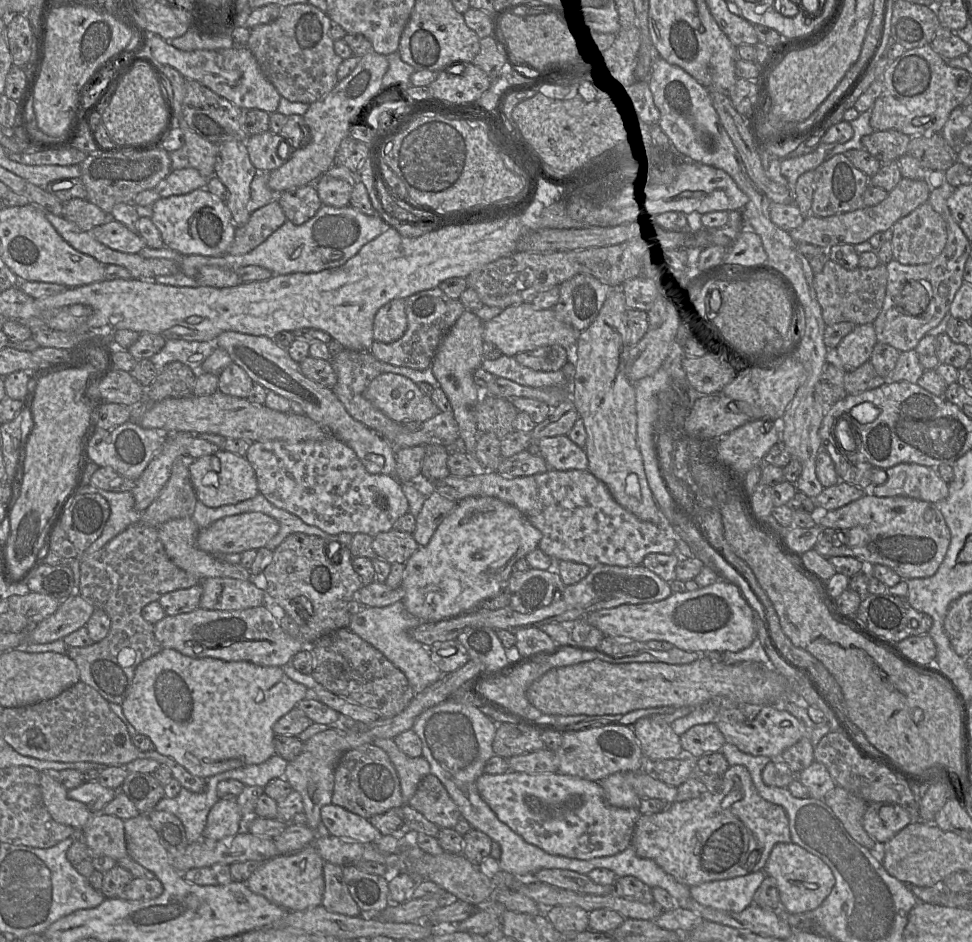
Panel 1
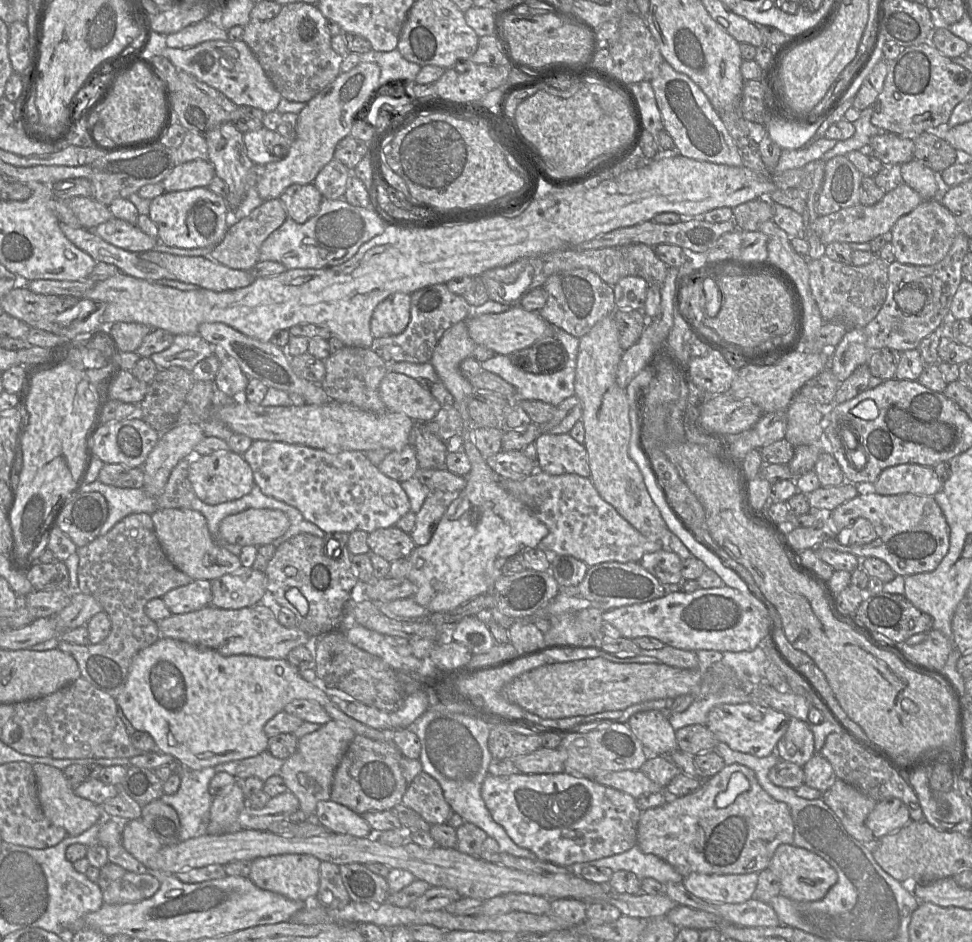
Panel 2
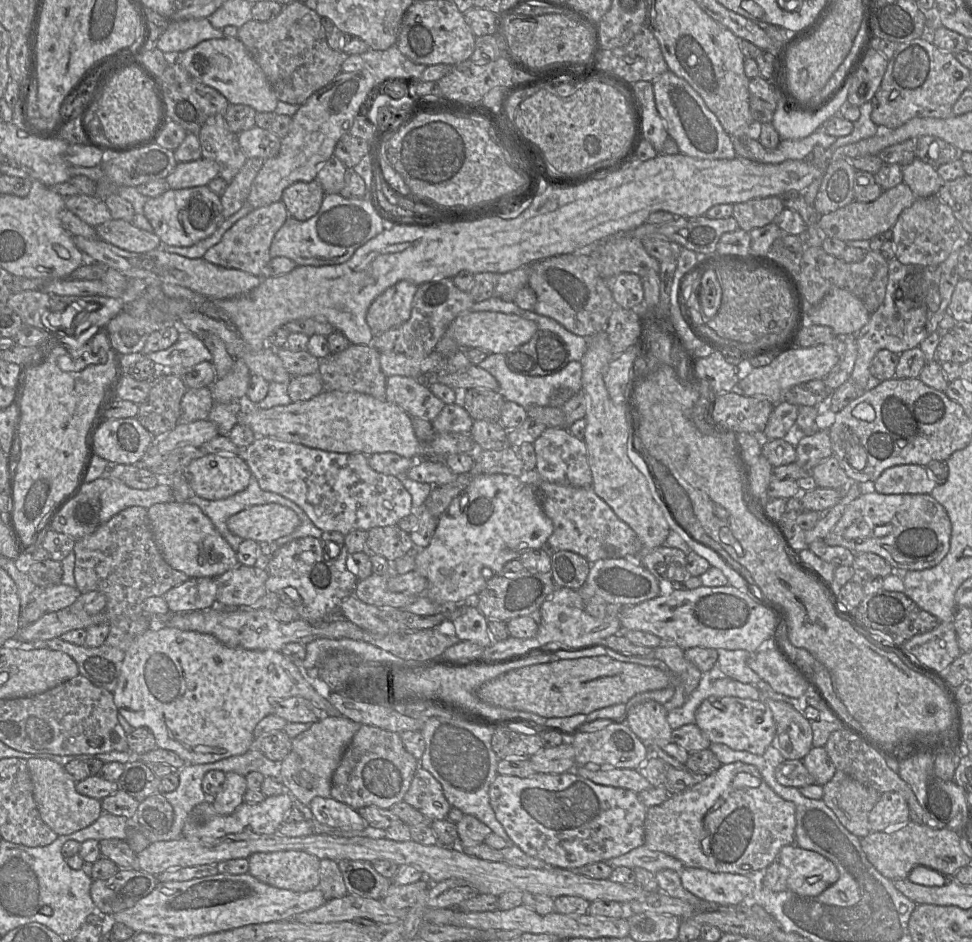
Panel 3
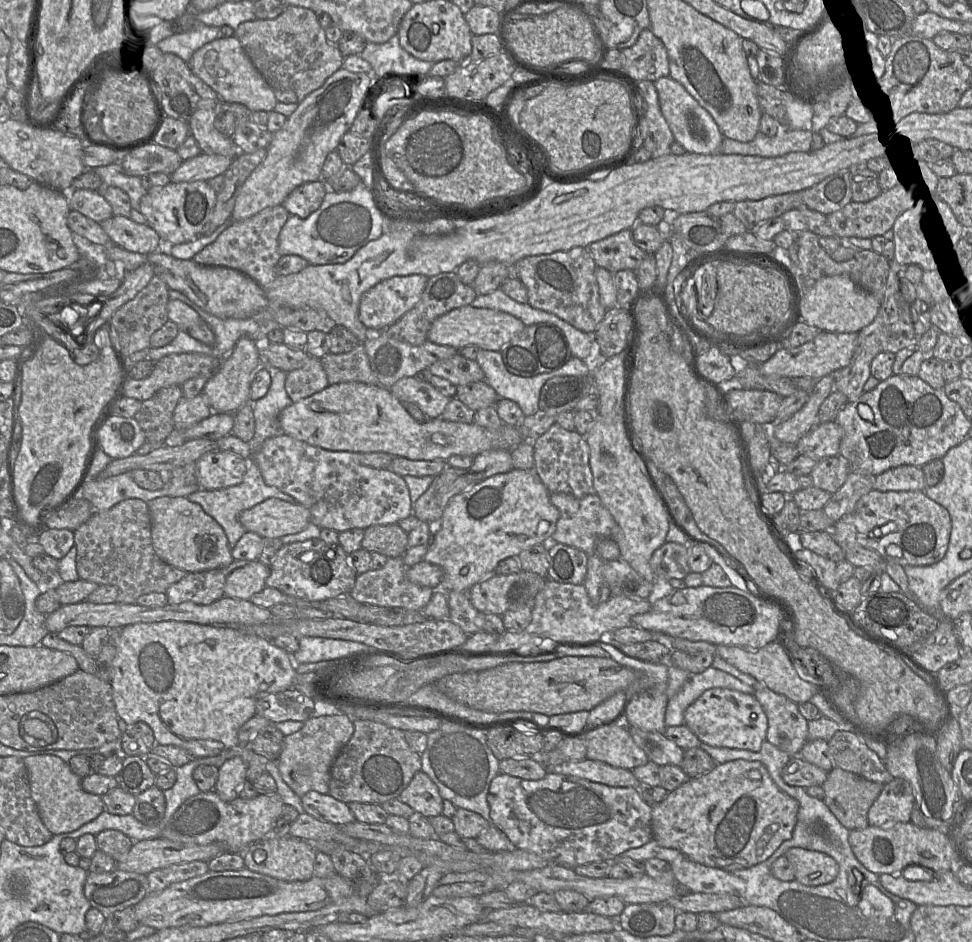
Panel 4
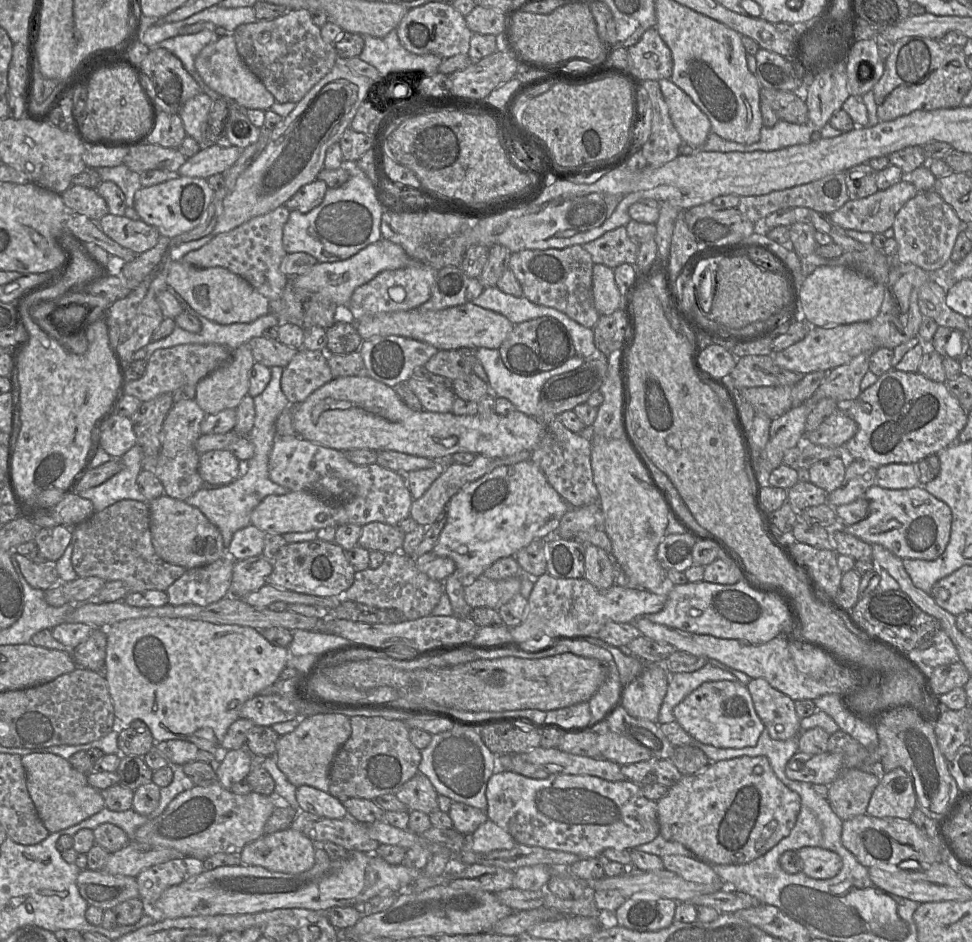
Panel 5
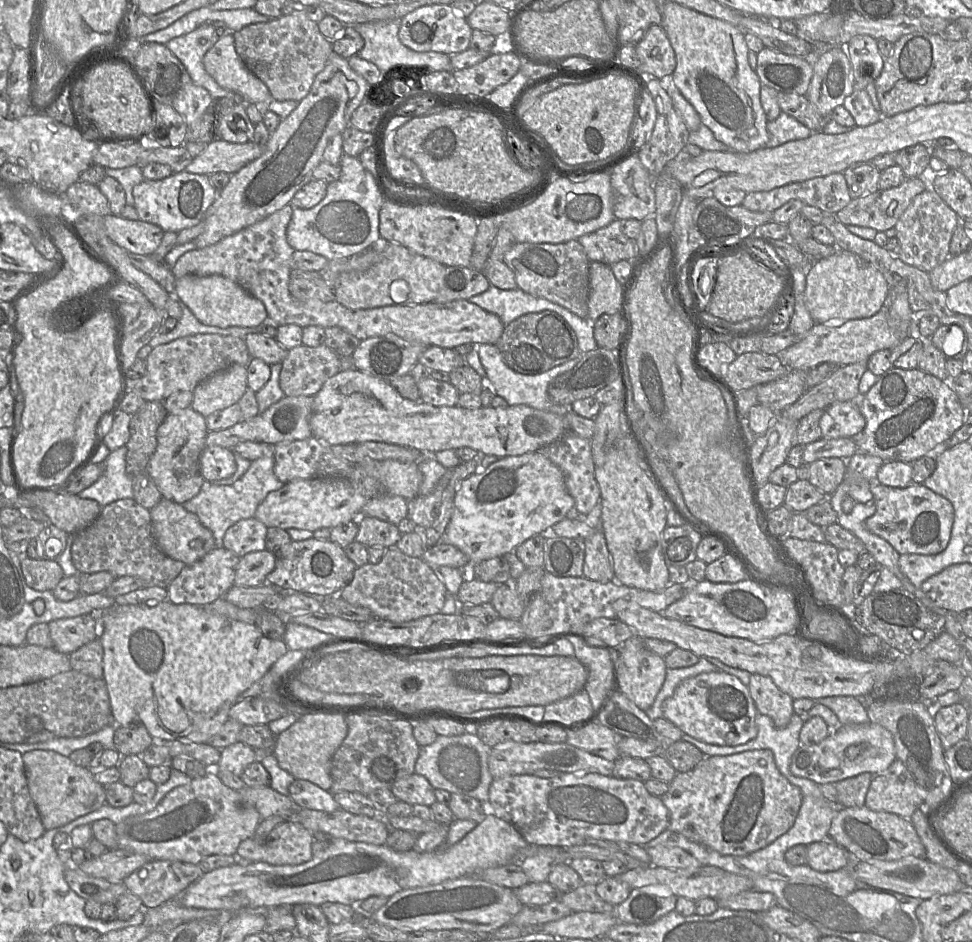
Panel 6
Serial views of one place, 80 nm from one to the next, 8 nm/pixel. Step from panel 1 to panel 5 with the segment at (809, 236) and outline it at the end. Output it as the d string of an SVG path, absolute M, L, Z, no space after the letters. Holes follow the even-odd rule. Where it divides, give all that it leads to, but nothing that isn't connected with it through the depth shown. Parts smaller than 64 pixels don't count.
M901 180L868 197L849 199L840 209L831 213L830 217L845 230L883 233L893 227L897 213L918 193L912 183Z

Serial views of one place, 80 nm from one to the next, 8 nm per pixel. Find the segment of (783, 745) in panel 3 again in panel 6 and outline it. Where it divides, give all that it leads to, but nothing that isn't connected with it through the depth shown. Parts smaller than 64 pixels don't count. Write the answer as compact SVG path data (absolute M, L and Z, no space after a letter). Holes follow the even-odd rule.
M752 674L748 685L758 713L771 718L778 728L786 727L794 714L792 697L767 676Z

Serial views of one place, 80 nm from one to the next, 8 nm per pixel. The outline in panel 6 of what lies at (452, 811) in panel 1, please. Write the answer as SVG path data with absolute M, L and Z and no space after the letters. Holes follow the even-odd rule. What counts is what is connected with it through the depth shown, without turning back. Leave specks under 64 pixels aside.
M412 774L396 781L390 789L398 800L410 805L431 806L435 803L435 789L427 778L419 774Z

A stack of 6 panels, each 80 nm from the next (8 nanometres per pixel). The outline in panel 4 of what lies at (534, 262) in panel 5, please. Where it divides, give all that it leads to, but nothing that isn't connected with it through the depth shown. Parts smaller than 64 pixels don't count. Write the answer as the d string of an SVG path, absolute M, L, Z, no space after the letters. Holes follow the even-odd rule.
M574 247L568 251L527 256L513 267L528 291L528 303L536 309L555 314L583 332L595 332L606 310L600 303L595 275L596 263L588 247Z

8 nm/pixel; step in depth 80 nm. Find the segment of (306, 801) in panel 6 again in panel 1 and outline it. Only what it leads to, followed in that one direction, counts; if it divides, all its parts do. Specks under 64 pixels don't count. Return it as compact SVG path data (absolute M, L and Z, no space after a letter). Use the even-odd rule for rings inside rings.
M330 803L321 808L321 823L330 835L360 843L373 843L382 834L368 819Z

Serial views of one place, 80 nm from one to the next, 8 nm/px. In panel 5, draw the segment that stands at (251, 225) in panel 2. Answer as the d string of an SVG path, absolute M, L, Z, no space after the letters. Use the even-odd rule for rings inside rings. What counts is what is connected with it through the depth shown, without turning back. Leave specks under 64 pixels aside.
M282 205L266 214L253 217L228 232L216 235L201 248L188 252L180 261L198 268L226 268L249 282L269 301L278 300L289 281L289 277L281 272L280 265L287 255L282 238L290 212L286 205Z

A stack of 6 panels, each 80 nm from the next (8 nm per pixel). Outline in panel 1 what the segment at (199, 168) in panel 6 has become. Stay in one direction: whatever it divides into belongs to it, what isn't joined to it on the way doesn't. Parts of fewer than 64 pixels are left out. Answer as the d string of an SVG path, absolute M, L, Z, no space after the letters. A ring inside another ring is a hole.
M183 168L172 170L162 179L155 190L160 197L182 195L190 193L198 188L206 188L208 179L202 176L195 168Z

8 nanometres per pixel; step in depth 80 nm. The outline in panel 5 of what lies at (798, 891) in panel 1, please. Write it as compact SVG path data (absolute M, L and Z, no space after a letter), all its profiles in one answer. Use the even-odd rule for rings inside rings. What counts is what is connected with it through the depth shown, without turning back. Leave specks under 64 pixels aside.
M802 847L797 850L803 867L802 872L810 878L829 879L836 876L842 868L841 857L821 847Z

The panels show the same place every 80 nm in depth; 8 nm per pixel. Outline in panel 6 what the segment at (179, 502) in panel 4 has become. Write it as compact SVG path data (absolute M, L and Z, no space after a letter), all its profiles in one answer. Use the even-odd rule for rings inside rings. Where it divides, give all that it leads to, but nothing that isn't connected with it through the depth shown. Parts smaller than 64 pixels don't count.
M162 498L149 511L156 544L168 557L191 565L216 548L213 533L202 525L196 514L187 511L182 504Z

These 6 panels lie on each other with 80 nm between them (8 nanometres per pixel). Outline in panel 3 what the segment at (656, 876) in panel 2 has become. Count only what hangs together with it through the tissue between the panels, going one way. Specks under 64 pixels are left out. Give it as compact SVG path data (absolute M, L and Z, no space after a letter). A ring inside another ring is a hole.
M644 845L605 862L613 869L617 867L627 867L630 869L640 867L654 875L663 869L671 869L679 873L684 868L681 861L663 852L650 850Z

